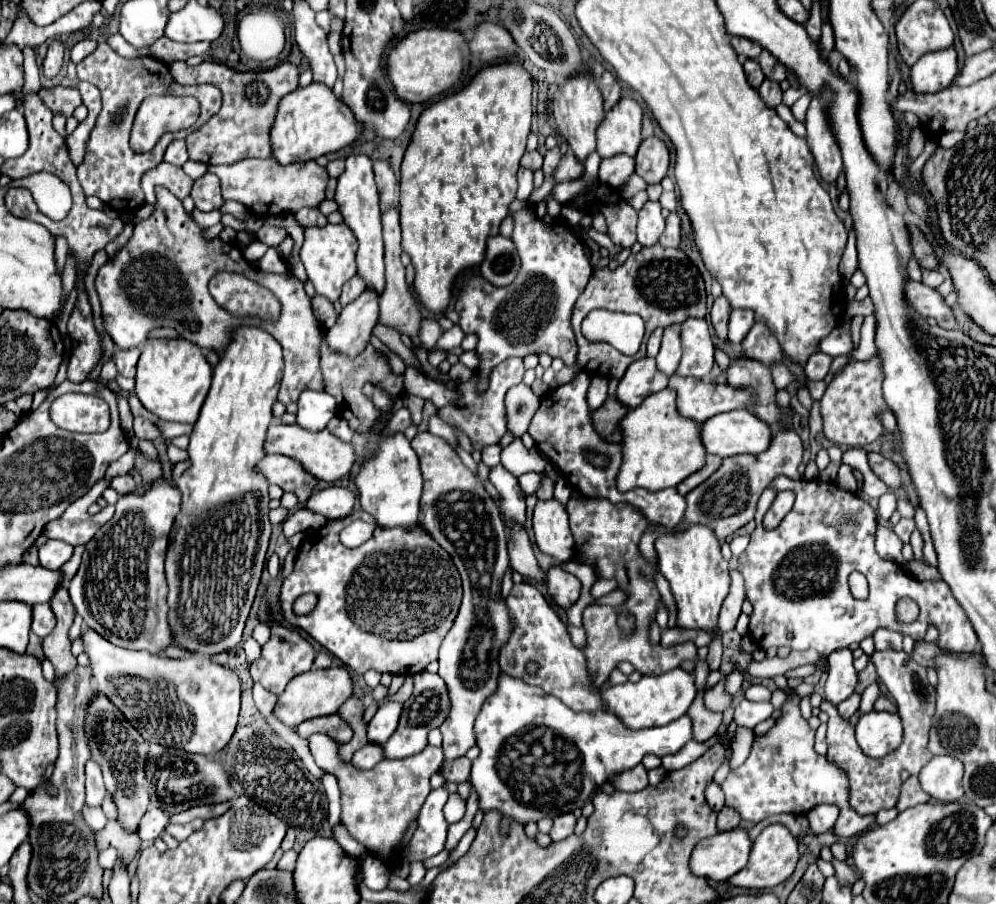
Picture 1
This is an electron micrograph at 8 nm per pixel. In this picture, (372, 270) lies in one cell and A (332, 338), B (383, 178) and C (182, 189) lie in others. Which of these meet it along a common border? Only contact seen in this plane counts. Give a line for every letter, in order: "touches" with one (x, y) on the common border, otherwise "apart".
A: touches (373, 291)
B: touches (376, 187)
C: apart

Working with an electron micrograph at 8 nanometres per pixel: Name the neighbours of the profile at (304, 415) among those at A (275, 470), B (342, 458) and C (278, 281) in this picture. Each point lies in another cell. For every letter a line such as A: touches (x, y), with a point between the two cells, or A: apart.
A: apart
B: touches (309, 429)
C: touches (311, 390)

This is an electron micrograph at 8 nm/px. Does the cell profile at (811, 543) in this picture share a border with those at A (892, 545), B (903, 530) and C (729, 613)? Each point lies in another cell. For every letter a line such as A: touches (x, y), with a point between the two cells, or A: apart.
A: touches (879, 553)
B: apart
C: touches (744, 580)

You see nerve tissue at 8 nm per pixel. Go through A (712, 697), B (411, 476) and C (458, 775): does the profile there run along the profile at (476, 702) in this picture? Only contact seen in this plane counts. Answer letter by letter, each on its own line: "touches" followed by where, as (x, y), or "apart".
A: apart
B: touches (422, 479)
C: touches (455, 759)

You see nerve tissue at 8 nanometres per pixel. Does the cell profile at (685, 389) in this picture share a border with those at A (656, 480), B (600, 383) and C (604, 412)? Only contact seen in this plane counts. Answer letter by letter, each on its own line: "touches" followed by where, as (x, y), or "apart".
A: touches (676, 408)
B: apart
C: apart

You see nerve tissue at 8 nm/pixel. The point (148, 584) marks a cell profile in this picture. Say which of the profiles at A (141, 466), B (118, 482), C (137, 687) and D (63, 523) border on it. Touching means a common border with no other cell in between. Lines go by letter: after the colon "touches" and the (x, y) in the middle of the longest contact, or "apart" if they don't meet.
A: touches (153, 481)
B: touches (128, 492)
C: touches (120, 646)
D: touches (101, 526)

